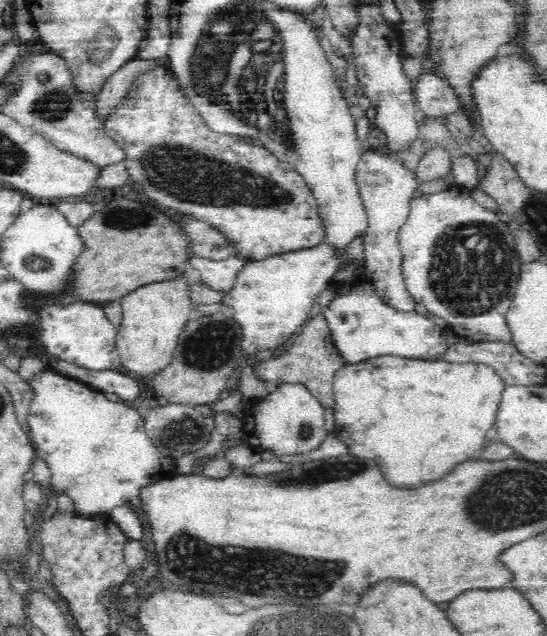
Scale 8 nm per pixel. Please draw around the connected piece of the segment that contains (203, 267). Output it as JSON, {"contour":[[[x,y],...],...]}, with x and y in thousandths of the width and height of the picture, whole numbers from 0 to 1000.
{"contour":[[[349,401],[342,415],[366,428],[367,442],[395,459],[417,459],[428,447],[433,428],[450,412],[444,404],[420,401],[410,409],[384,409]]]}

